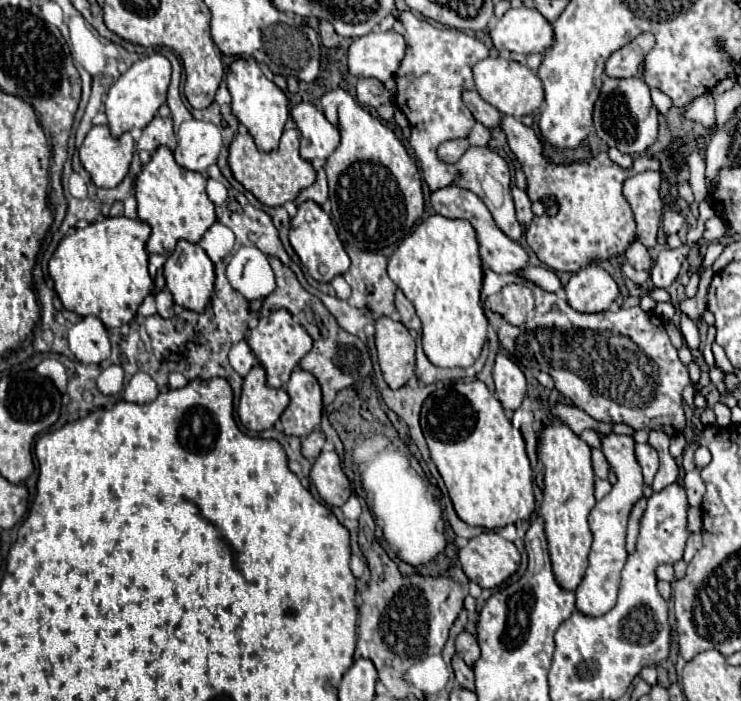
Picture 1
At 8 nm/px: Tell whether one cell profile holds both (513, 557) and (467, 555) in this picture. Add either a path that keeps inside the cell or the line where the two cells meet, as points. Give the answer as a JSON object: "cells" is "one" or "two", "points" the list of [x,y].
{"cells":"one","points":[[513,555],[508,550],[489,563]]}

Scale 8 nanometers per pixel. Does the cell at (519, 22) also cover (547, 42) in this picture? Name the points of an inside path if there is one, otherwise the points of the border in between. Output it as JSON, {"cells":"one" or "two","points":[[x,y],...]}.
{"cells":"one","points":[[530,35]]}

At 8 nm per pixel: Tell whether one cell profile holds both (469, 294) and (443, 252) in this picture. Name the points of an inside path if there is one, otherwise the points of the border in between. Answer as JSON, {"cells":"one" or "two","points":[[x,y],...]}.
{"cells":"one","points":[[472,291],[456,276]]}

